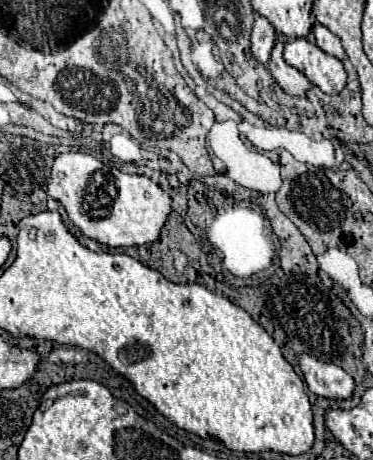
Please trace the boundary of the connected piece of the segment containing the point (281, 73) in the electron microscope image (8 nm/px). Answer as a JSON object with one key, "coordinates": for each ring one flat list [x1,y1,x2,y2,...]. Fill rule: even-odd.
{"coordinates":[[278,42,272,50,272,58,268,64,268,70,272,74,272,78,276,80,276,84,290,96,306,96,306,92,312,88,312,84,306,80,306,76,302,72,298,72,296,68,288,66,282,58,282,48,284,42]]}

